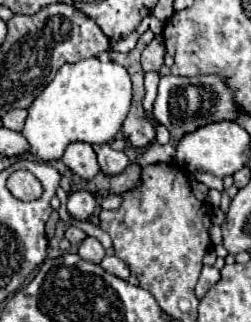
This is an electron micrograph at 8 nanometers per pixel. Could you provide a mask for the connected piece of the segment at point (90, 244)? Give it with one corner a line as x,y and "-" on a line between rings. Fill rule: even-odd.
87,236
81,244
79,244
79,256
89,260
89,262
101,262
105,256
105,248
101,246
101,242
93,236

